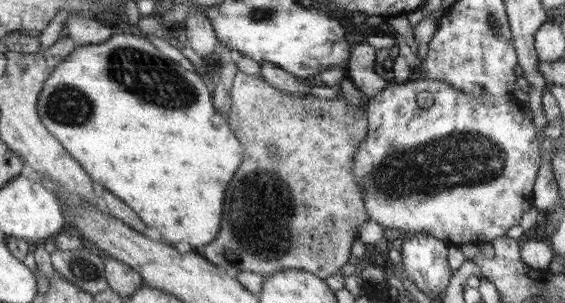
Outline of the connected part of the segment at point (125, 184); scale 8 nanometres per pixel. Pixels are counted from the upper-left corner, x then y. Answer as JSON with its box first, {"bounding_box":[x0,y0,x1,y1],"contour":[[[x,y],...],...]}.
{"bounding_box":[37,33,244,251],"contour":[[[115,33],[101,44],[90,44],[77,47],[70,52],[61,64],[44,80],[45,84],[37,99],[39,118],[45,128],[65,147],[65,150],[87,171],[93,182],[118,196],[127,206],[131,206],[139,219],[147,227],[155,228],[164,242],[169,245],[189,243],[195,251],[211,244],[219,235],[225,211],[226,188],[234,178],[235,171],[241,166],[244,146],[230,128],[228,119],[213,108],[213,94],[207,90],[200,71],[189,71],[163,55],[148,39],[132,33]]]}

